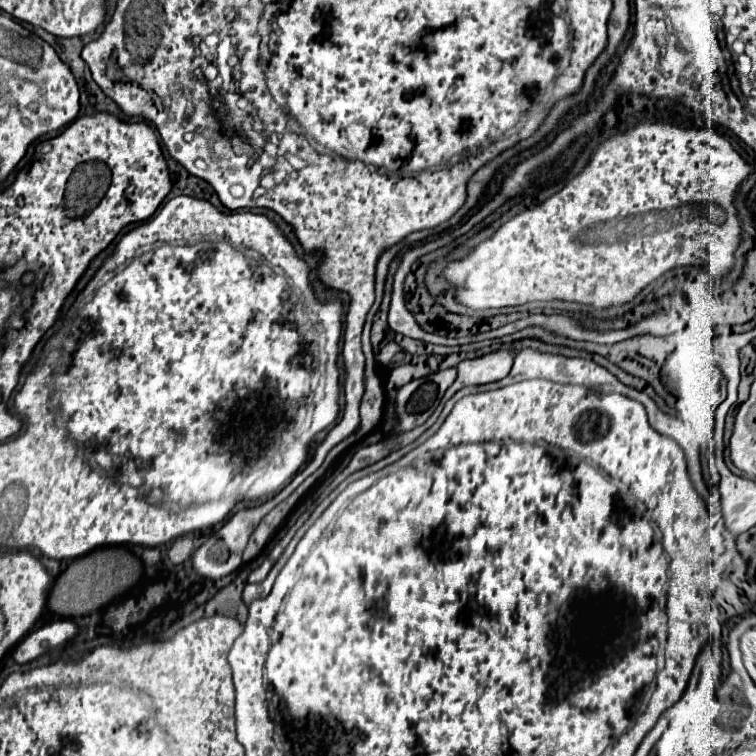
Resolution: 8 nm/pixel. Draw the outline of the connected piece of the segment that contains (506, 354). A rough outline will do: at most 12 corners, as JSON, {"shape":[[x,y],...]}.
{"shape":[[497,350],[459,362],[451,398],[463,386],[505,378],[515,350]]}

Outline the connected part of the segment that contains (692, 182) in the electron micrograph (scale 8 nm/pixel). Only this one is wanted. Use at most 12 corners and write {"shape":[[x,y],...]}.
{"shape":[[645,122],[447,280],[473,310],[629,302],[733,266],[749,176],[709,128]]}

